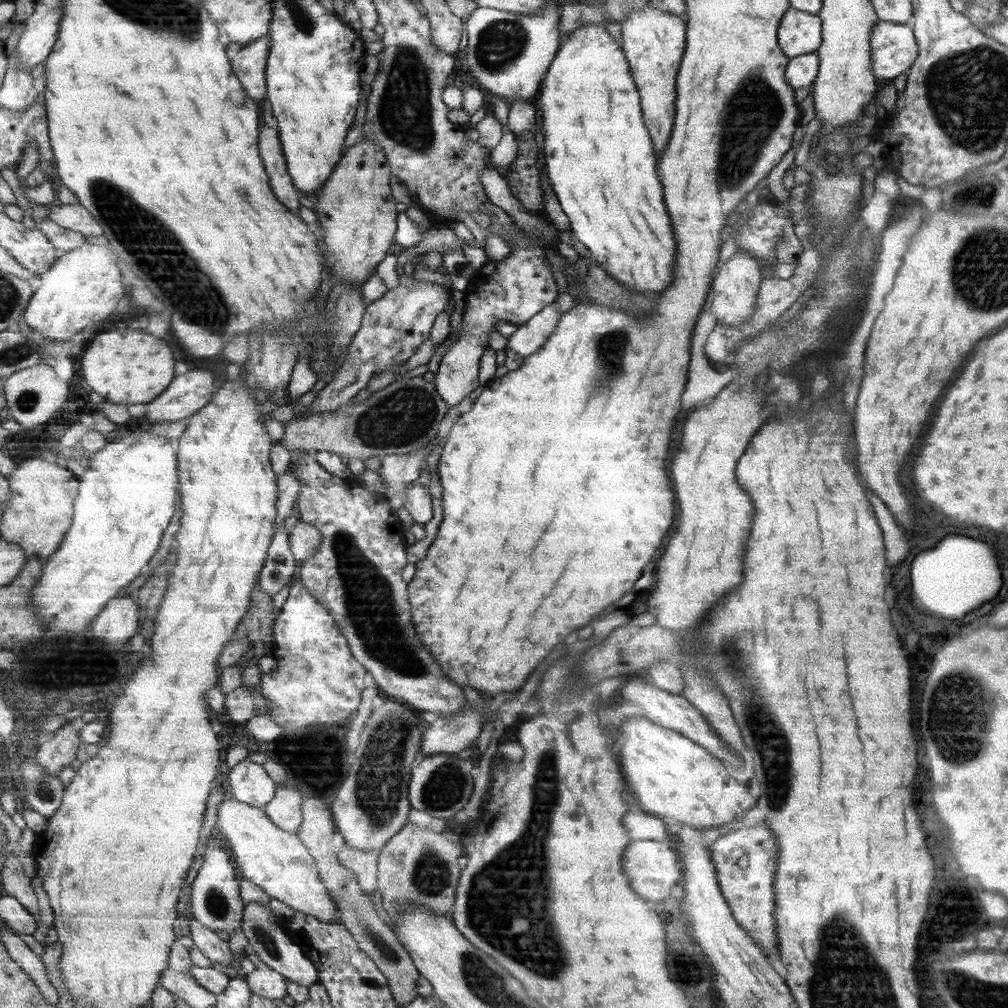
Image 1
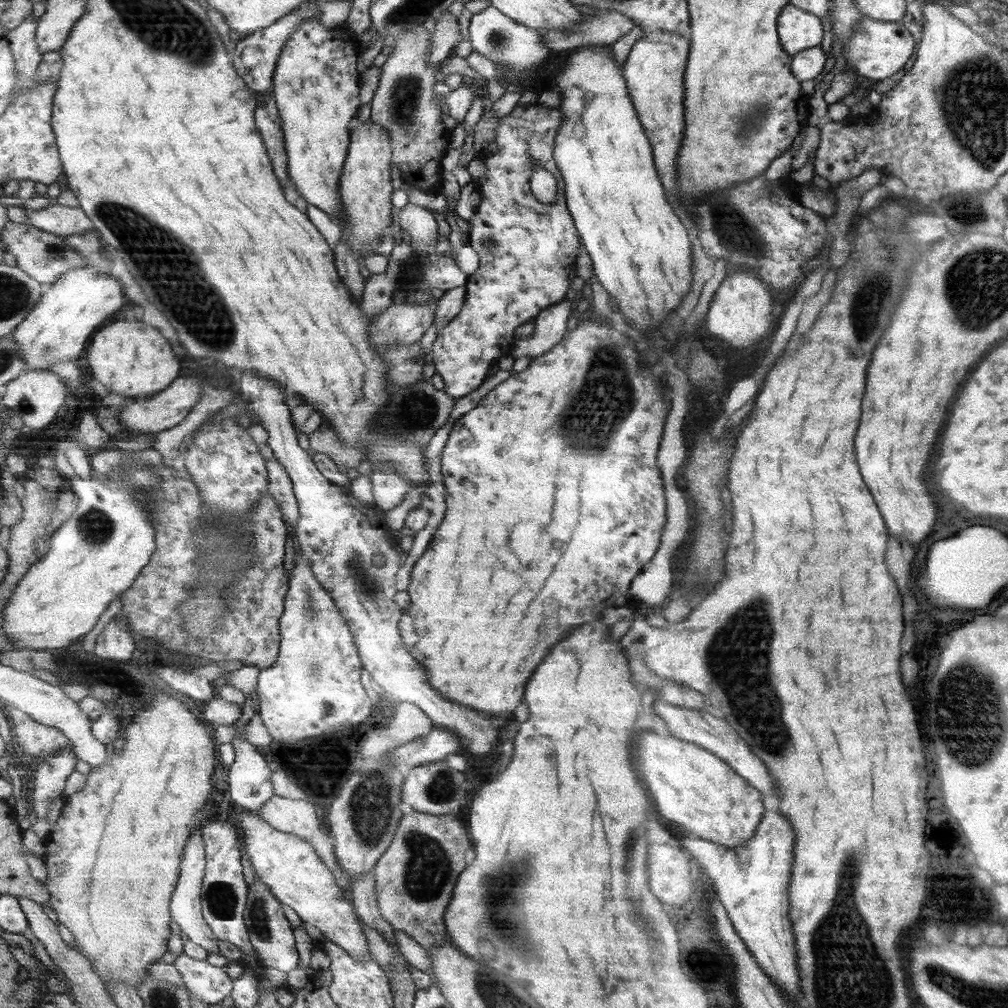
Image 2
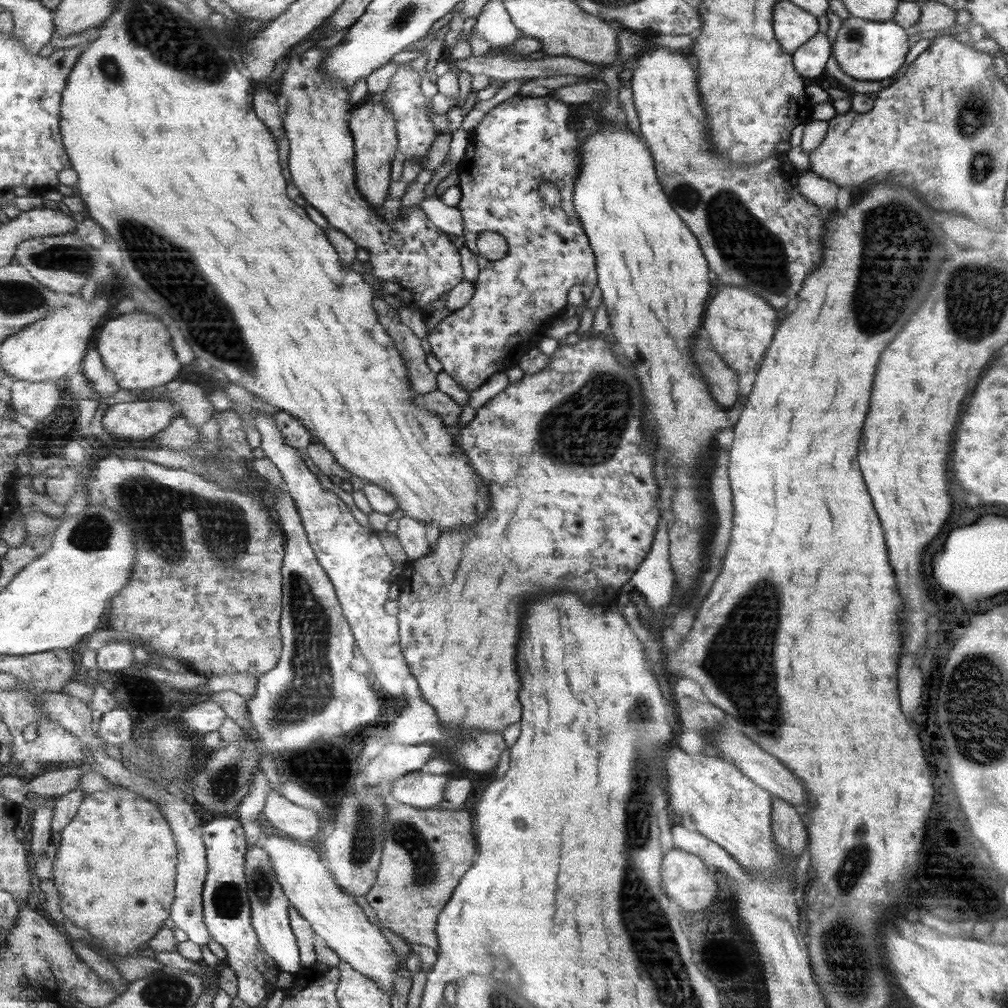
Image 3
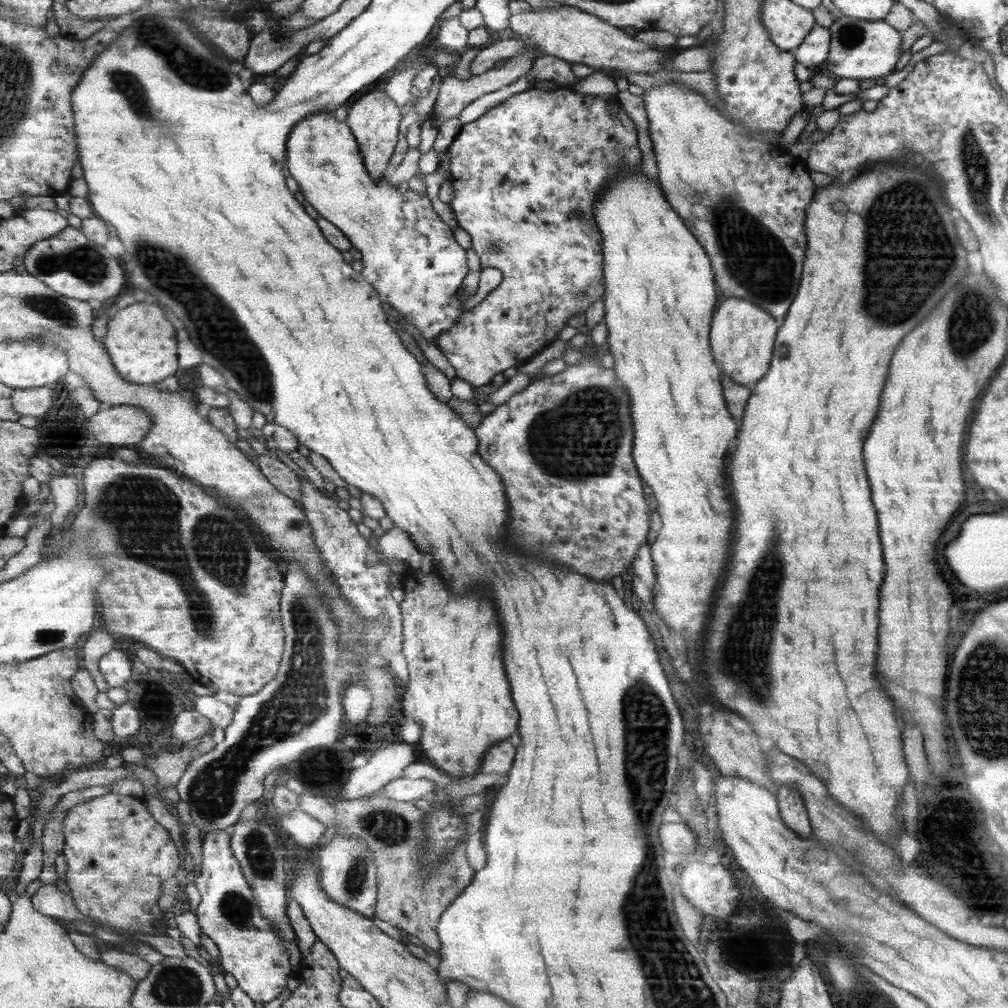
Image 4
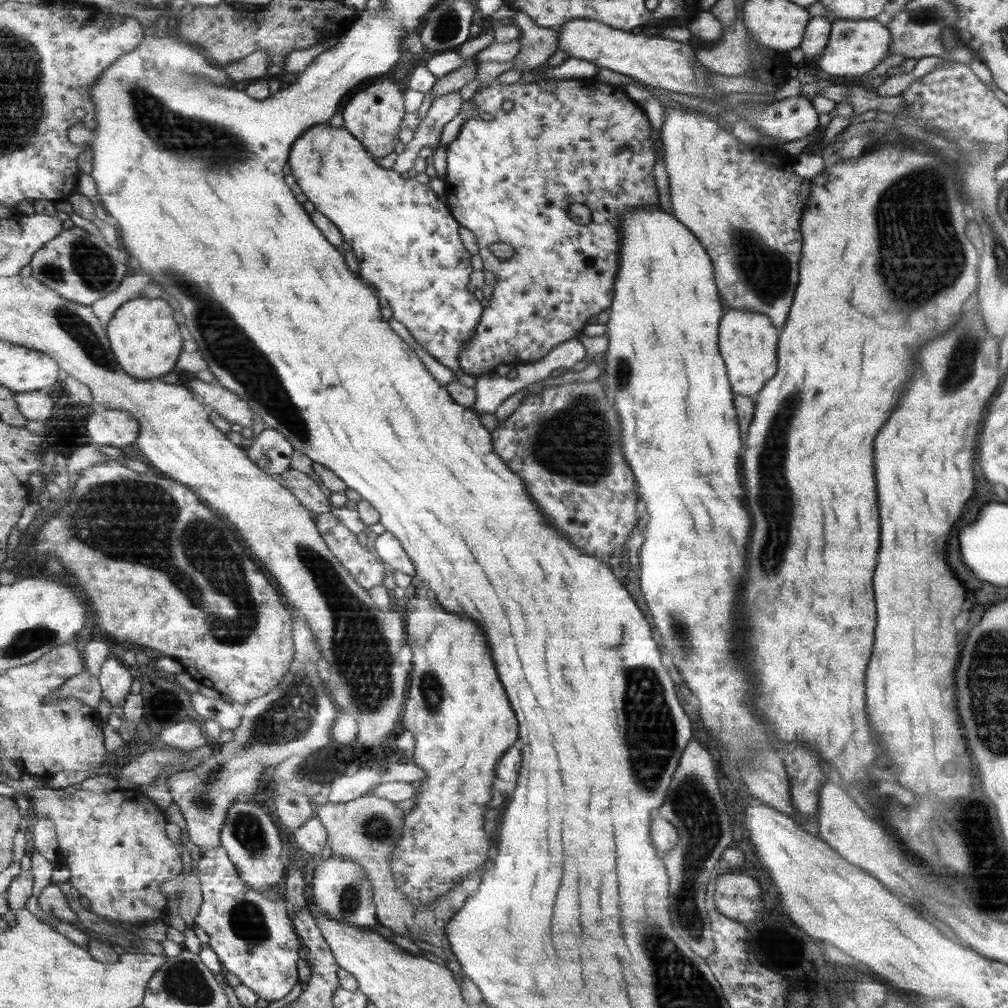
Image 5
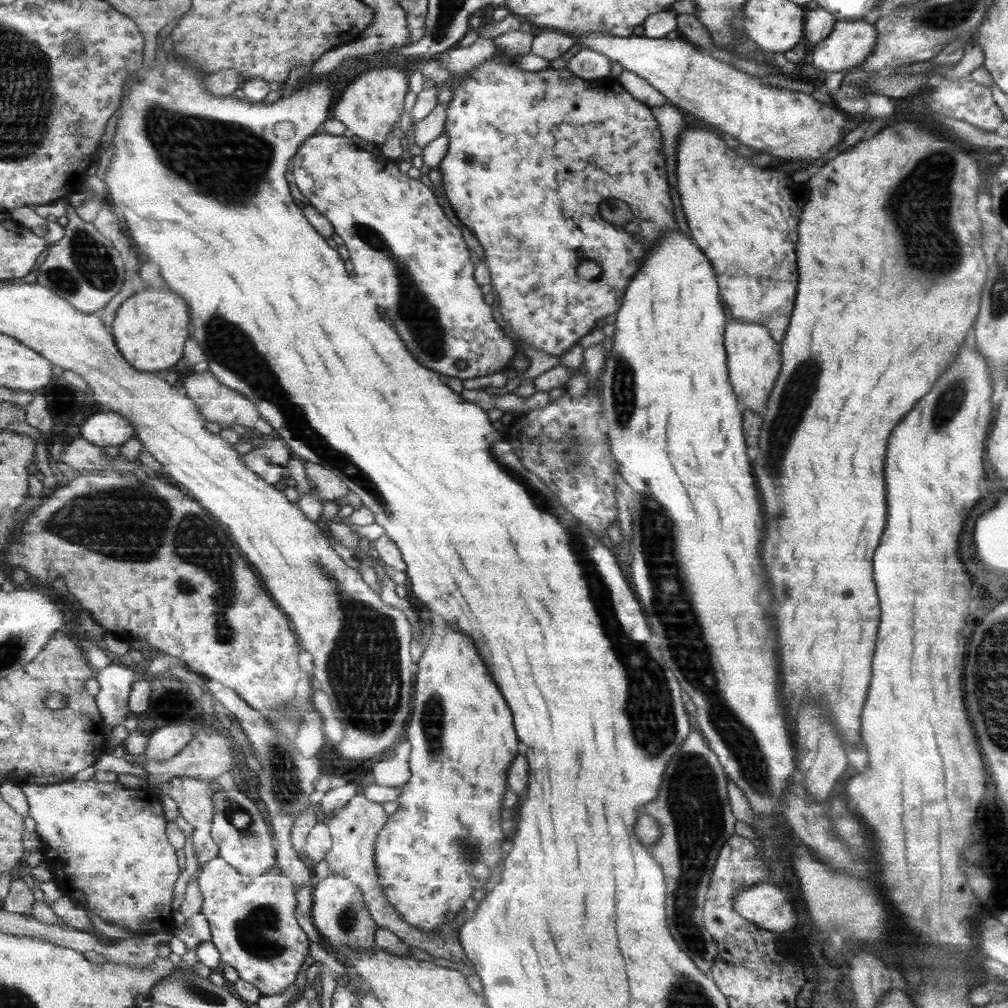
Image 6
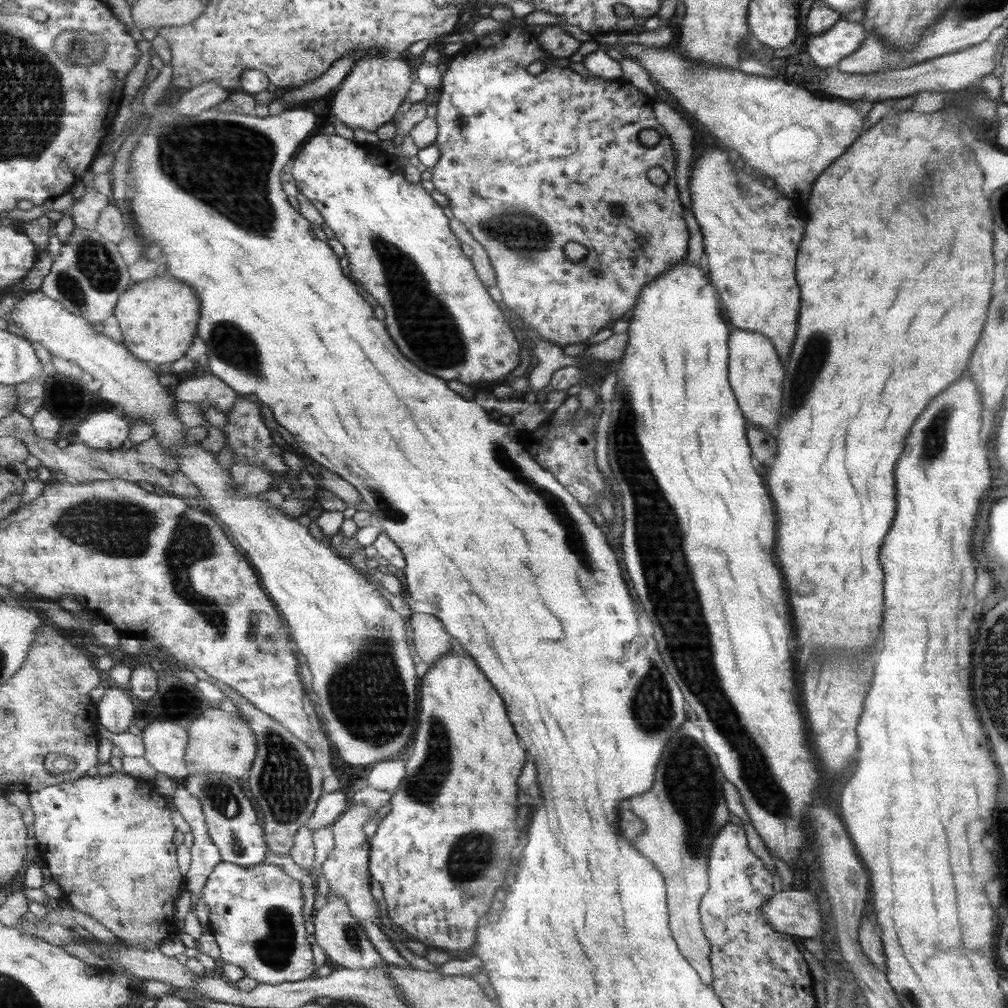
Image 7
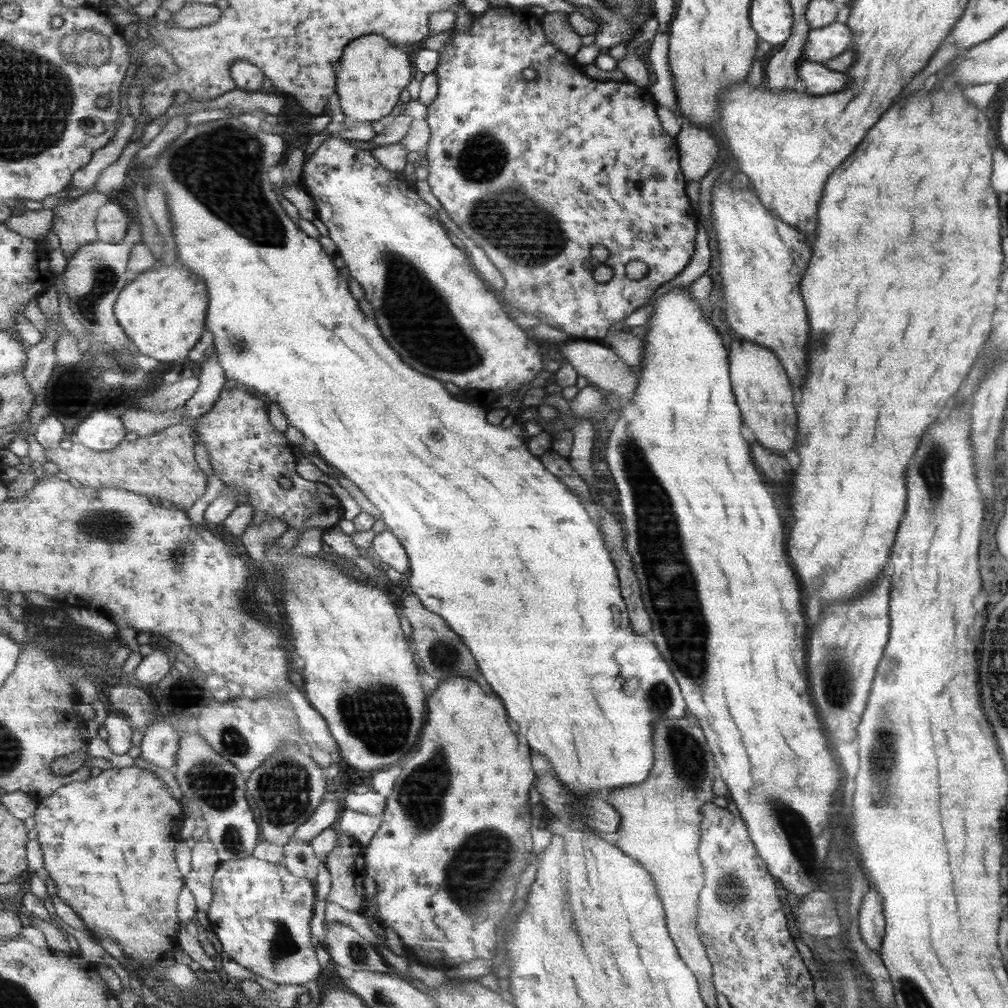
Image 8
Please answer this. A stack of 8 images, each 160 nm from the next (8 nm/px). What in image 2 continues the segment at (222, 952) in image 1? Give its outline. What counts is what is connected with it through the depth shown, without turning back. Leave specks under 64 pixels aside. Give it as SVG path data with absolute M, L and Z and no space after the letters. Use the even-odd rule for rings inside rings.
M199 828L192 832L189 837L189 842L186 842L187 846L184 850L184 856L182 858L180 868L180 880L177 883L177 888L172 896L172 903L170 904L170 910L172 911L173 921L178 924L181 931L185 933L188 940L199 944L202 948L207 950L208 954L221 954L219 949L219 938L212 931L212 928L205 920L202 911L202 890L204 885L204 878L206 877L206 844L203 838L202 829Z

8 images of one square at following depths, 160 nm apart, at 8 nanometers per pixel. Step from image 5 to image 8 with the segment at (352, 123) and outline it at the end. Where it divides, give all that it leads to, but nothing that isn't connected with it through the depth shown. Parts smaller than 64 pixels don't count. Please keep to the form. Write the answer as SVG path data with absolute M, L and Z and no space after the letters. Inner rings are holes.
M370 34L356 39L345 48L336 80L340 105L349 121L374 122L389 116L401 103L401 92L411 84L415 70L409 56L389 42L385 35Z

